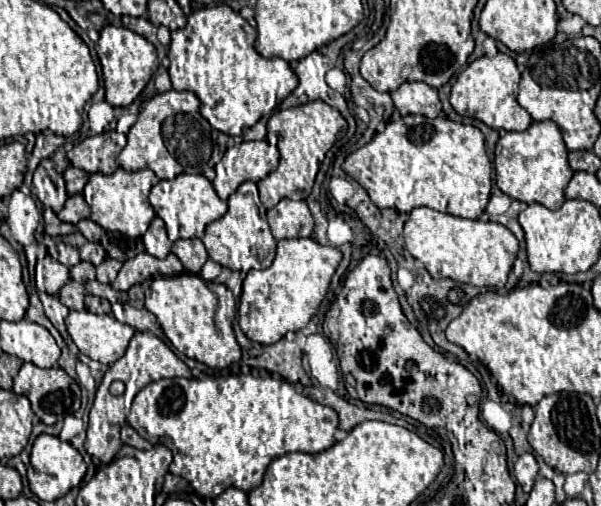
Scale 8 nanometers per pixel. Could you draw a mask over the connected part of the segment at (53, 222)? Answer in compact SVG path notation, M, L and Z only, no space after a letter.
M50 208L44 209L43 220L46 223L46 233L52 235L52 237L62 237L62 235L68 235L68 233L74 231L74 225L62 223L57 214Z

